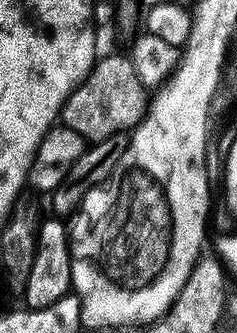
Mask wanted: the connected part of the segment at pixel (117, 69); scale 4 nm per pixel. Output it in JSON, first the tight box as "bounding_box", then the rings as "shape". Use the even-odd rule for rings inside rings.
{"bounding_box":[62,55,150,141],"shape":[[[108,55],[97,58],[89,75],[80,82],[64,102],[62,123],[74,127],[85,140],[95,141],[111,135],[131,132],[144,118],[150,102],[149,92],[142,85],[131,58]]]}

